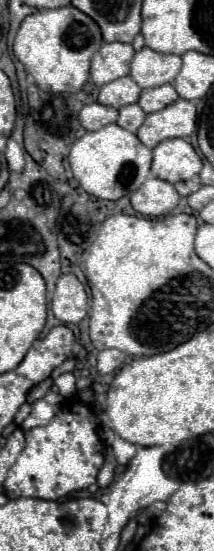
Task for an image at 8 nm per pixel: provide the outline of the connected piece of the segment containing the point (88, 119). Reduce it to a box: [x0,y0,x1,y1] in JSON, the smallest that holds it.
[78,102,118,132]

